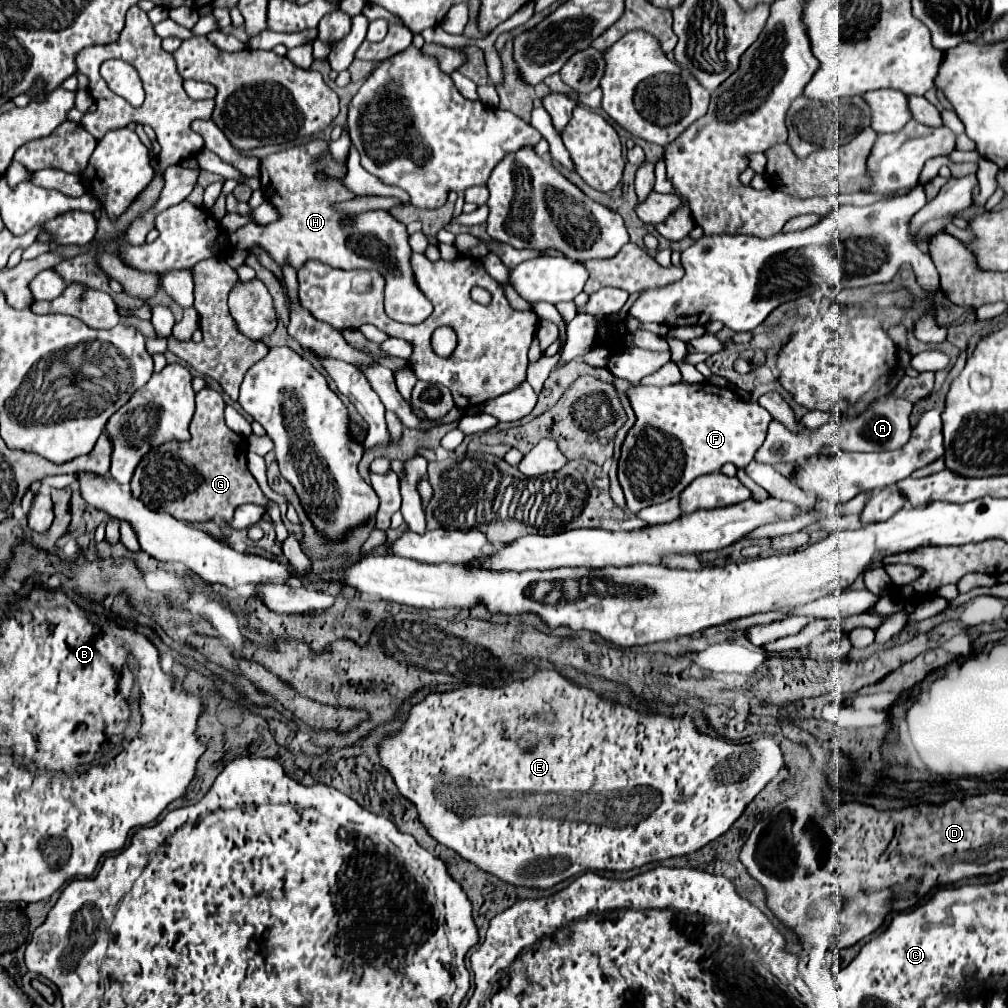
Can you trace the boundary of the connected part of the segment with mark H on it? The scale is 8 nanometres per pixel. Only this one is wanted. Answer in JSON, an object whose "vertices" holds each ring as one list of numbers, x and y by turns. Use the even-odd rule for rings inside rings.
{"vertices":[[313,139,309,143,303,145,295,145,289,149,283,149,279,153,271,153,267,157,261,159,261,191,265,193,267,201,279,211,279,219,275,223,269,225,257,225,257,223,249,223,241,229,237,229,231,235,231,245,247,251,249,245,261,241,261,245,265,245,265,249,269,249,269,253,273,253,273,257,277,257,277,261,289,263,295,269,299,269,301,265,305,265,305,261,309,259,317,259,321,263,327,263,331,267,337,269,375,269,379,273,385,275,385,313,393,319,393,321,407,321,407,323,421,323,425,321,431,313,433,313,433,305,431,301,417,289,415,281,413,281,413,271,409,265,409,253,411,247,407,243,407,229,403,223,399,223,397,219,393,219,389,215,389,211,383,209,371,209,371,211,363,211,361,215,351,215,351,213,341,213,335,211,333,205,343,203,343,201,351,201,357,195,351,193,345,185,343,179,347,175,347,161,339,163,331,157,329,153,329,143,323,139],[317,173,323,173,327,179,319,179]]}

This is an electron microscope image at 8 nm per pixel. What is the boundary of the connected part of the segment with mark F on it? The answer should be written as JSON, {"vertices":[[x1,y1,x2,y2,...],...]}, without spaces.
{"vertices":[[681,381,667,387,631,385,627,397,637,421,621,445,619,483,631,513,677,497,693,479,715,473,725,463,745,467,763,445,773,419,757,403,741,401,737,391,707,381,695,385]]}

